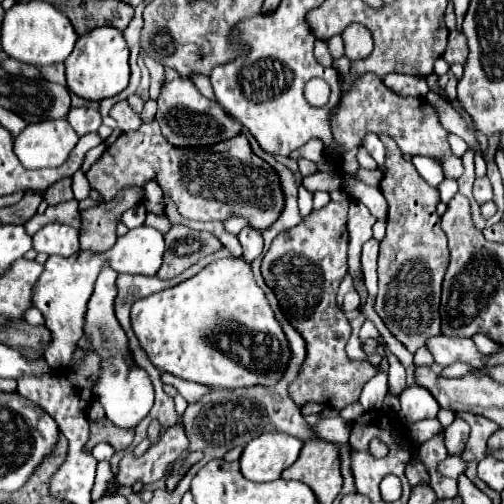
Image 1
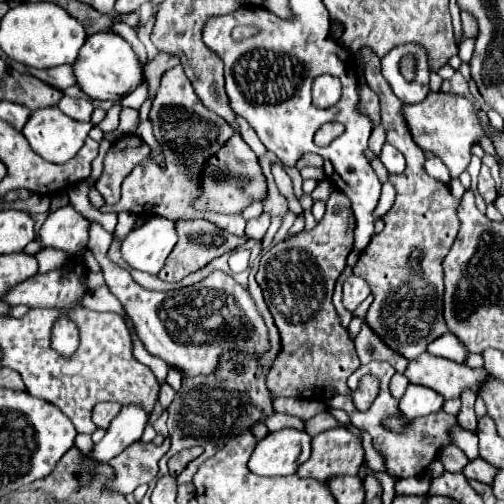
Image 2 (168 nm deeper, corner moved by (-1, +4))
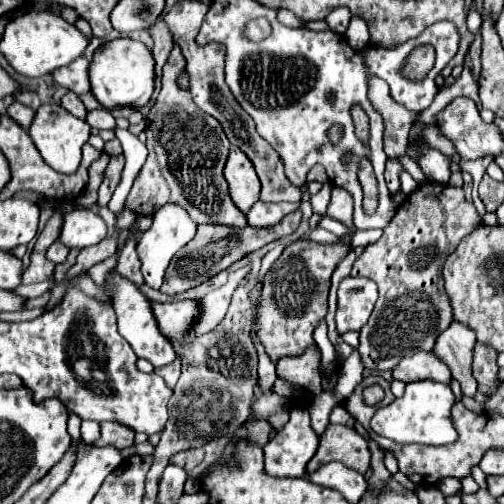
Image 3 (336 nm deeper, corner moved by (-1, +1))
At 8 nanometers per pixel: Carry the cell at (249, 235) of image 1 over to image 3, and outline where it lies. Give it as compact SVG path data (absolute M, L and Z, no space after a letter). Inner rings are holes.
M256 202L250 212L246 214L248 224L252 228L272 228L276 226L288 212L294 212L298 208L298 204L292 202L278 202L278 204L262 204Z

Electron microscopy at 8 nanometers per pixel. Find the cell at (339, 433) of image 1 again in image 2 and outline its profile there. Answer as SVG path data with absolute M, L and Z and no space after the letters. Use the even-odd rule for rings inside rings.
M274 413L272 417L268 417L268 429L270 431L280 431L282 427L294 427L294 429L302 429L304 431L304 421L292 415L282 415L282 413Z

